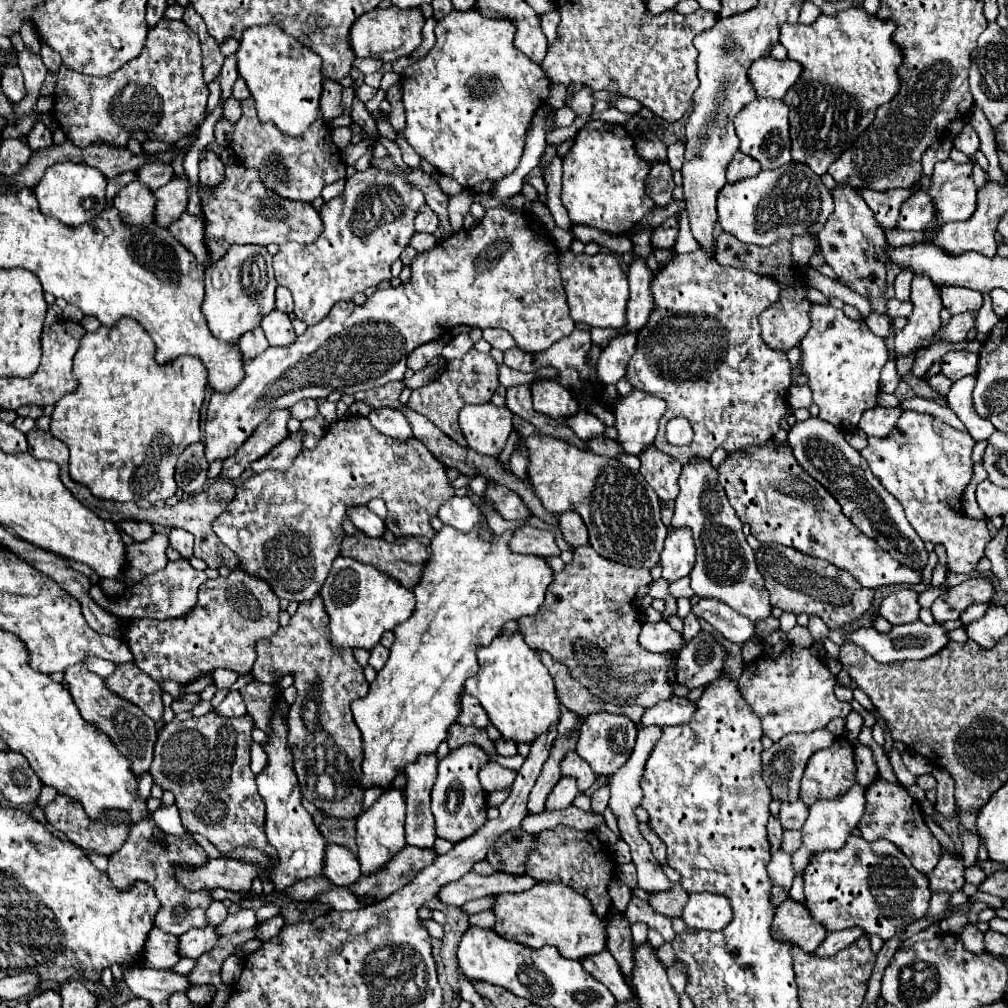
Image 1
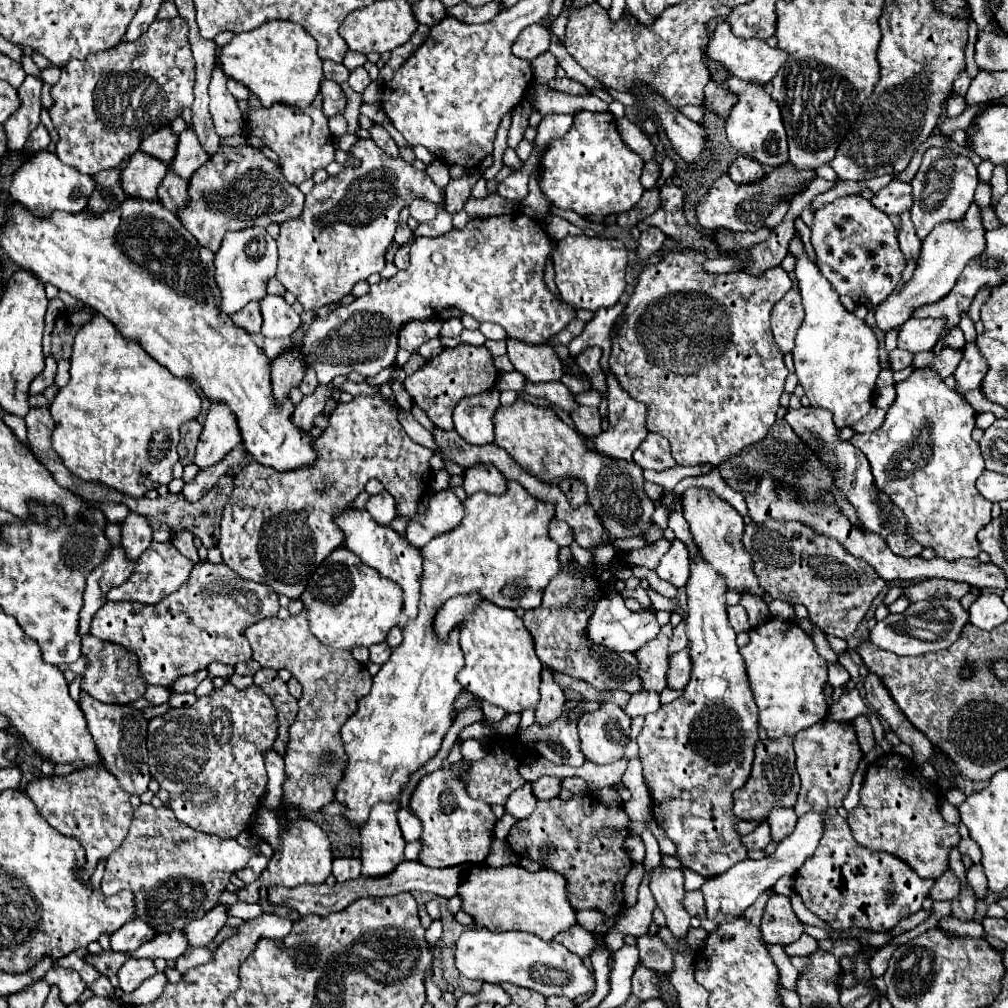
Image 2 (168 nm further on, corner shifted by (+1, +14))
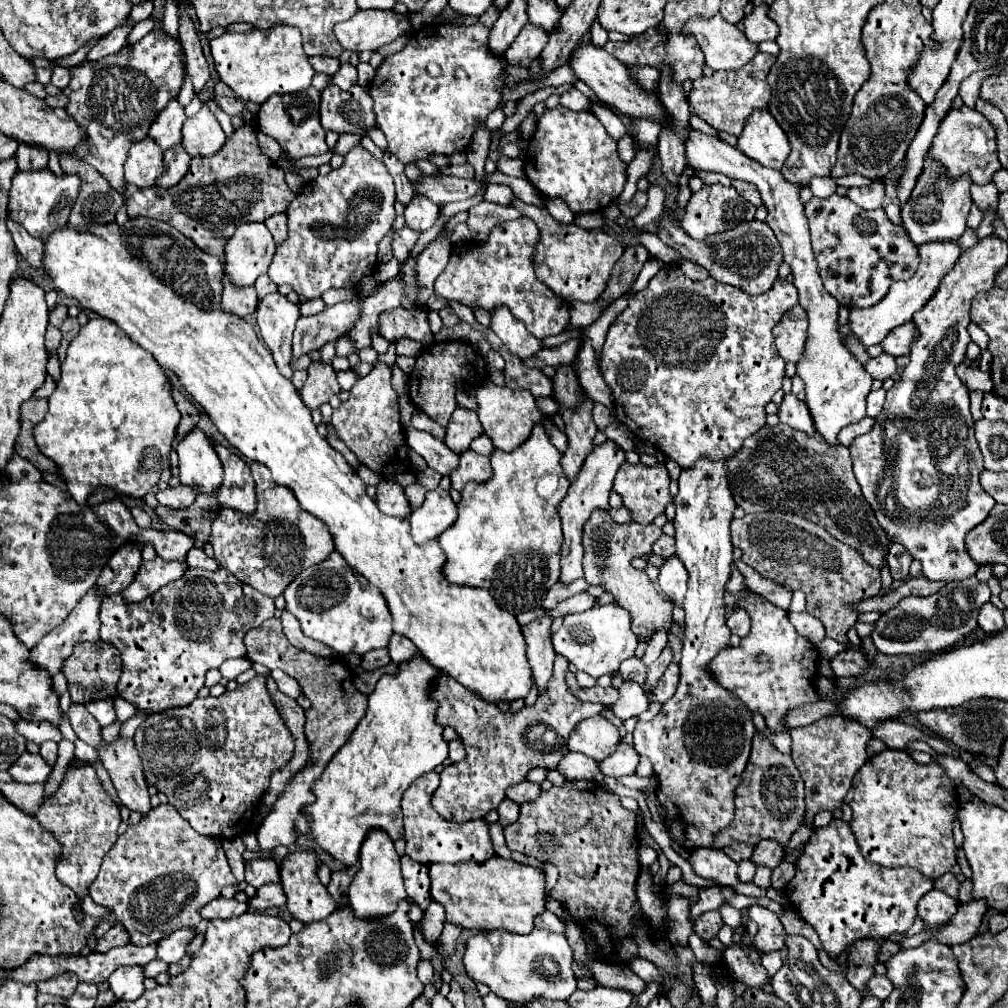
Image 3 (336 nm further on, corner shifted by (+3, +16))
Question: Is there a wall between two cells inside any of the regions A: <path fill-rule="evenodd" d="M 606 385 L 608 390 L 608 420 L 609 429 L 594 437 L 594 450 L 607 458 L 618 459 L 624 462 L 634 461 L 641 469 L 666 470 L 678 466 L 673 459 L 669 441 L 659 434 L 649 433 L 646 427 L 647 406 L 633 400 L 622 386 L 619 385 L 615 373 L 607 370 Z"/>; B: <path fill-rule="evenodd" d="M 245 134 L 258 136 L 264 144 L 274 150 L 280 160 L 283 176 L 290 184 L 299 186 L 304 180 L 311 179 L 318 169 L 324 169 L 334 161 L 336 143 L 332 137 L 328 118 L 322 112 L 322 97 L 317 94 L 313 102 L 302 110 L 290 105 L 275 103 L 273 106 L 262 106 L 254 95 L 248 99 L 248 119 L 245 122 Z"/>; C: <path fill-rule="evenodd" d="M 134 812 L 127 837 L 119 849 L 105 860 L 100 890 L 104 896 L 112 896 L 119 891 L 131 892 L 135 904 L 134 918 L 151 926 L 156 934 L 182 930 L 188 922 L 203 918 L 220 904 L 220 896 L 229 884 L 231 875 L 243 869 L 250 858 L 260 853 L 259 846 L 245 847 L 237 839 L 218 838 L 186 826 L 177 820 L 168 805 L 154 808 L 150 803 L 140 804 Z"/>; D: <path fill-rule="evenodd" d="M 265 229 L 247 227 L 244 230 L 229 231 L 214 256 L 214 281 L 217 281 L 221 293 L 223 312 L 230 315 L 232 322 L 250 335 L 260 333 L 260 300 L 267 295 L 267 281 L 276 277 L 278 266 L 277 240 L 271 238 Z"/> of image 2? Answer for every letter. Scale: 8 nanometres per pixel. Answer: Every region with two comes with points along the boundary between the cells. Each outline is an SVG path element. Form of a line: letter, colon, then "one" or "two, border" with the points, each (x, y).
A: two, border (649, 433), (632, 452), (633, 460)
B: one
C: one
D: two, border (259, 301), (252, 300), (237, 311), (229, 314)

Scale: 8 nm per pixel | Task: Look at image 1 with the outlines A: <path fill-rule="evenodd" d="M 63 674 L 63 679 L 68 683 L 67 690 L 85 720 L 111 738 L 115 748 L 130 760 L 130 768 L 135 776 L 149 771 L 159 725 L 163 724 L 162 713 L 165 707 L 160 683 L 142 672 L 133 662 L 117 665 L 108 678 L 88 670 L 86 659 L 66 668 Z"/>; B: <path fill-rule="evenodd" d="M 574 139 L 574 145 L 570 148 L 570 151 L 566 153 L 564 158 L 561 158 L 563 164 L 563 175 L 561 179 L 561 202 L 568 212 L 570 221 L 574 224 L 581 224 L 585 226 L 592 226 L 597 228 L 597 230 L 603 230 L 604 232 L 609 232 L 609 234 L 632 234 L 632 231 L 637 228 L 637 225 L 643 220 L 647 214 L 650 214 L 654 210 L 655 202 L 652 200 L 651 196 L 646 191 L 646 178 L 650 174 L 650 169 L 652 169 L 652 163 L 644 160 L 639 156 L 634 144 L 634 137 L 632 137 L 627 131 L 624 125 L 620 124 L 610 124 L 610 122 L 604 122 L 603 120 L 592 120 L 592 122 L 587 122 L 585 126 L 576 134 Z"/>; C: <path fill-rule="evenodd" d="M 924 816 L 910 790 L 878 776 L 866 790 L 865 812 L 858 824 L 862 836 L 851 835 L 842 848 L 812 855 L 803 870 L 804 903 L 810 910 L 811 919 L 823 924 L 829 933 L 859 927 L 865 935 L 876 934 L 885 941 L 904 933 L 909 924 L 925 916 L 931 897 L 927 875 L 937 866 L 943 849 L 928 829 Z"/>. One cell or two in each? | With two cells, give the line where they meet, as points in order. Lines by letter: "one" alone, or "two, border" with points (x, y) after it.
A: two, border (105, 678), (105, 685), (108, 688), (130, 702), (135, 703), (158, 725)
B: one
C: two, border (860, 837), (870, 841), (879, 838), (888, 839), (901, 850), (915, 867), (926, 875)

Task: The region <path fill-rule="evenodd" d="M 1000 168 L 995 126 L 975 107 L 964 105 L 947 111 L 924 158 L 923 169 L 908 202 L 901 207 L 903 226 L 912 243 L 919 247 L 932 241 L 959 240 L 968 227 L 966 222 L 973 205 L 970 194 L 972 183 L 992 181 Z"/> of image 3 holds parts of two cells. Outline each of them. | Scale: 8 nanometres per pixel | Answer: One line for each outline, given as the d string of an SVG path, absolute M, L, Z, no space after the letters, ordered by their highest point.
M966 105L957 110L947 111L946 116L940 121L939 130L928 155L946 167L951 179L968 175L974 184L992 181L994 174L1002 168L998 158L997 129L983 114L977 112L975 107L970 108Z
M931 155L924 158L916 184L911 191L907 204L901 207L900 216L909 239L916 246L932 241L959 240L964 234L968 214L973 205L970 189L972 181L968 175L950 178L946 167Z

